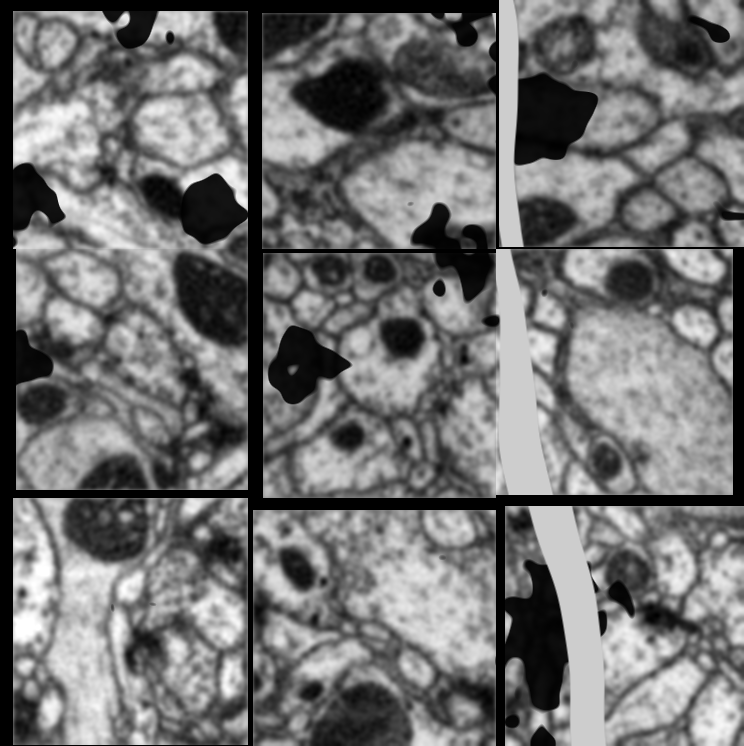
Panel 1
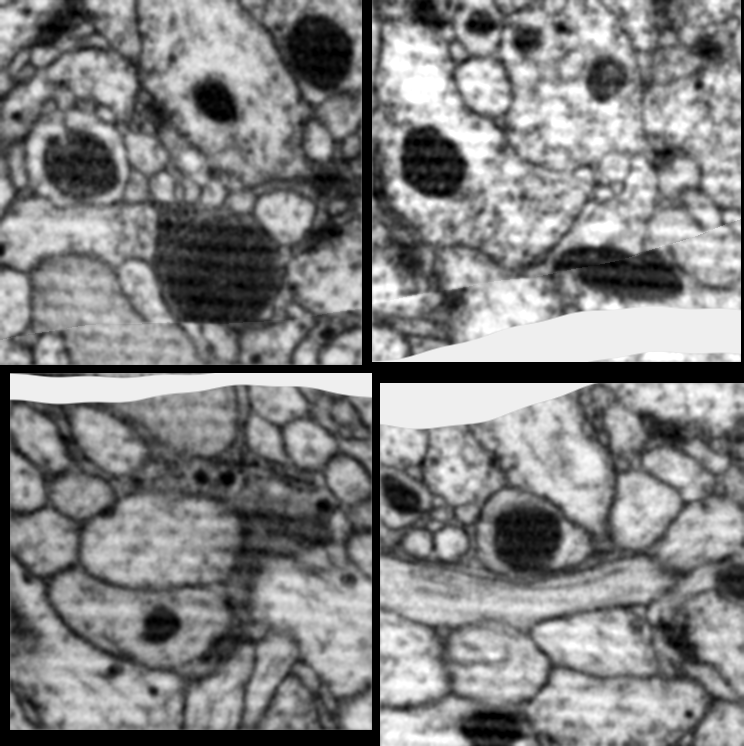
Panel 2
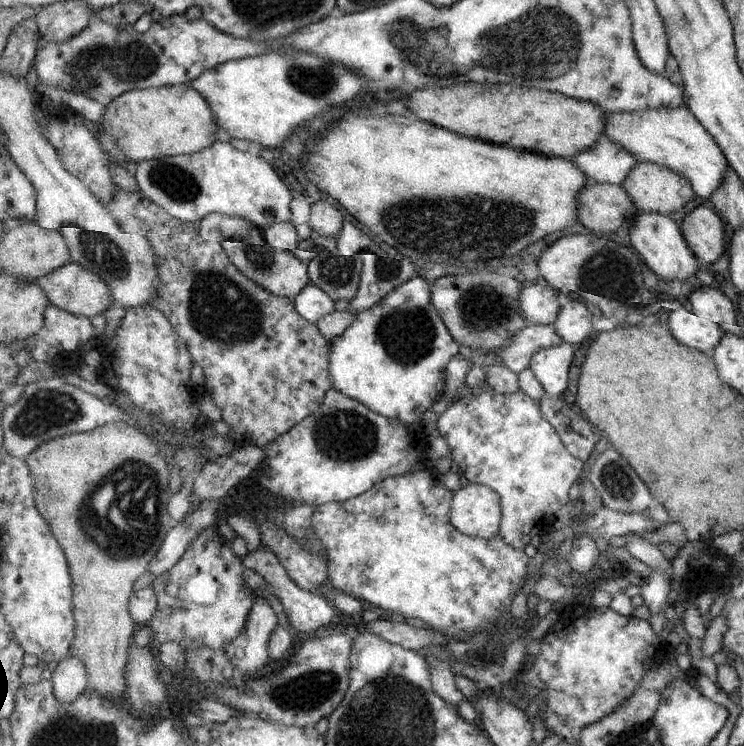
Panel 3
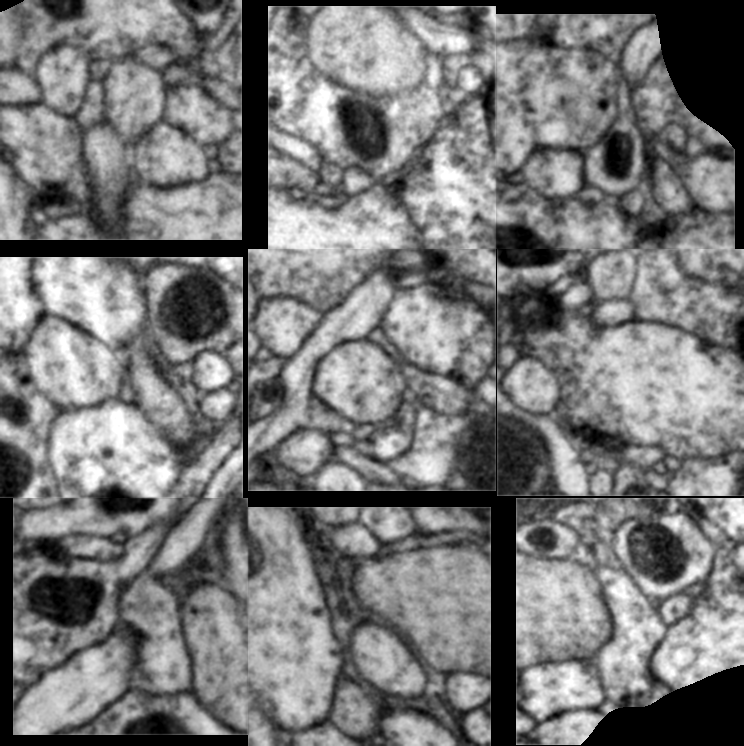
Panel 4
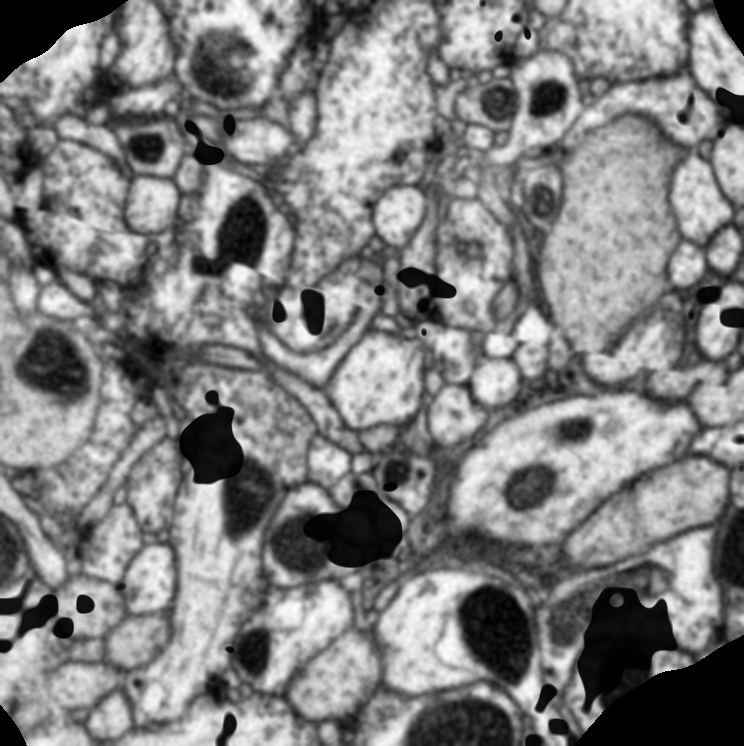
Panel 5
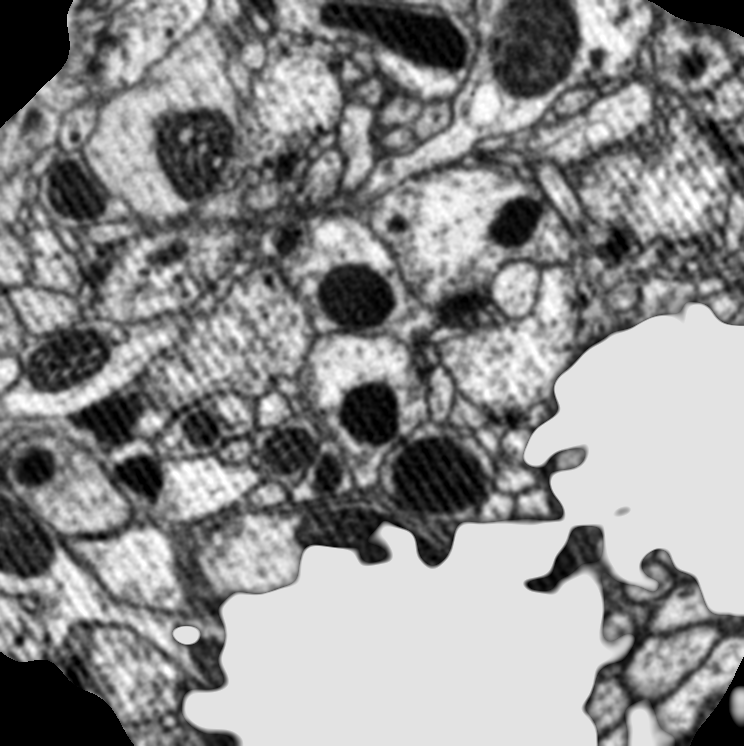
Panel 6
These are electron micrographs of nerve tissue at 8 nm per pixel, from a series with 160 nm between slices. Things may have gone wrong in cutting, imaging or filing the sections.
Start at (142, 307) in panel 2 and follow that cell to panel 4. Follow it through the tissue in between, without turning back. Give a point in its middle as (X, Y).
(544, 538)

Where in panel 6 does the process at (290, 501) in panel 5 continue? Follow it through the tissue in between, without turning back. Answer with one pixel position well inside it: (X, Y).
(204, 429)

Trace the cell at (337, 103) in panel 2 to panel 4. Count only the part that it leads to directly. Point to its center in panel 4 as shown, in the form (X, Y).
(612, 277)

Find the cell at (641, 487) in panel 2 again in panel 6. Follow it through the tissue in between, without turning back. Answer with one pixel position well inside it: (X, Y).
(43, 312)

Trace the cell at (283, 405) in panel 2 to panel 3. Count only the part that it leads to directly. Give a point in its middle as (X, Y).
(552, 366)

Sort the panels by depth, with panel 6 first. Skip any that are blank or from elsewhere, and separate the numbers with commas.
6, 3, 1, 5, 4, 2

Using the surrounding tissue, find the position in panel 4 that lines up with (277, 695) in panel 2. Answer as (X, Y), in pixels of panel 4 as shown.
(121, 588)

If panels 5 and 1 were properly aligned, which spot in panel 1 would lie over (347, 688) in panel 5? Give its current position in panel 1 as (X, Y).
(206, 109)

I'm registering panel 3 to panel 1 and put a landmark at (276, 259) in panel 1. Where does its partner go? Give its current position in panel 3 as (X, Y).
(283, 256)

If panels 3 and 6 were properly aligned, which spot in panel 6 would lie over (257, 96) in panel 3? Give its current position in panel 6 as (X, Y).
(160, 578)

